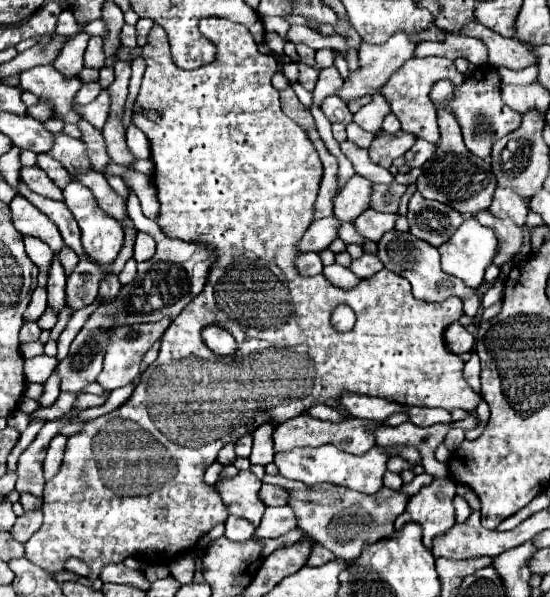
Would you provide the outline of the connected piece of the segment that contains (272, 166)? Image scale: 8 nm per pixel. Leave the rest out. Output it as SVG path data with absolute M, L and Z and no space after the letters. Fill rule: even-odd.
M202 18L198 28L206 38L210 38L216 48L218 48L218 56L212 64L196 68L196 70L180 70L170 56L170 46L168 46L168 36L164 32L164 28L160 24L154 24L150 34L148 34L148 44L142 50L142 58L146 62L146 72L142 78L142 86L140 86L140 94L138 94L138 104L142 106L144 112L154 110L160 114L158 122L148 120L144 114L134 116L134 124L146 134L146 138L150 140L150 154L152 154L152 162L154 162L154 186L158 192L158 200L160 200L160 216L158 216L158 226L164 230L166 236L170 238L180 238L186 242L198 242L198 244L206 244L210 250L214 250L218 254L218 262L214 264L208 284L204 286L204 290L172 320L170 328L164 332L164 336L160 338L160 352L154 364L150 364L142 376L140 376L140 384L134 388L134 394L114 412L104 414L96 420L86 422L84 430L70 436L68 444L66 444L66 454L64 454L64 462L60 472L46 482L44 488L44 496L42 496L42 512L44 512L44 524L40 526L40 530L26 542L26 558L32 560L34 564L38 564L40 568L44 568L46 572L54 574L64 570L64 562L72 556L84 560L90 568L92 574L88 576L90 580L96 580L102 572L102 568L106 564L116 564L116 562L124 562L124 558L128 556L136 556L136 554L156 554L162 558L156 558L156 562L172 562L180 552L188 552L192 548L198 546L200 538L210 532L216 524L226 522L228 518L228 508L224 506L222 498L218 496L218 492L212 486L204 484L204 472L210 464L216 462L216 456L220 452L222 446L236 442L238 438L244 436L244 406L238 406L238 400L232 400L232 390L228 390L228 358L224 356L216 356L208 346L204 346L204 340L200 336L202 328L208 324L216 324L224 330L228 330L234 338L236 338L236 354L242 360L252 360L254 356L262 354L262 342L276 348L276 350L286 350L286 352L294 352L298 356L306 356L306 360L310 360L310 364L314 364L314 380L310 380L310 392L306 392L306 396L282 396L282 400L278 400L278 404L262 404L262 416L258 416L258 420L254 420L254 430L266 422L270 422L274 428L276 424L282 424L294 416L300 416L304 412L308 412L308 408L312 408L314 404L330 404L332 408L338 408L338 412L346 412L344 406L340 404L342 394L364 394L364 396L378 396L384 398L388 402L396 402L402 406L426 406L426 408L444 408L448 412L462 408L466 412L474 412L482 400L480 394L476 394L464 380L462 376L462 368L464 368L464 360L456 354L452 354L446 344L444 344L444 330L456 322L462 316L462 300L458 300L456 296L446 298L444 302L426 302L426 300L418 300L412 296L410 292L410 282L386 268L382 268L378 274L374 274L372 278L360 280L358 288L350 288L350 292L342 292L340 288L334 288L334 284L330 284L324 276L314 276L314 278L302 278L292 262L296 258L298 248L296 242L302 238L302 234L308 230L308 226L314 220L314 204L316 204L316 196L320 190L320 182L322 182L322 162L310 142L310 138L306 136L306 132L294 122L290 120L282 108L280 108L280 98L278 98L278 90L270 84L272 76L276 74L278 66L276 66L276 58L274 56L264 56L258 52L258 46L252 38L252 34L248 32L248 28L244 28L242 24L224 20L224 18ZM338 304L348 304L354 312L356 312L356 324L350 332L336 332L330 324L330 314Z

